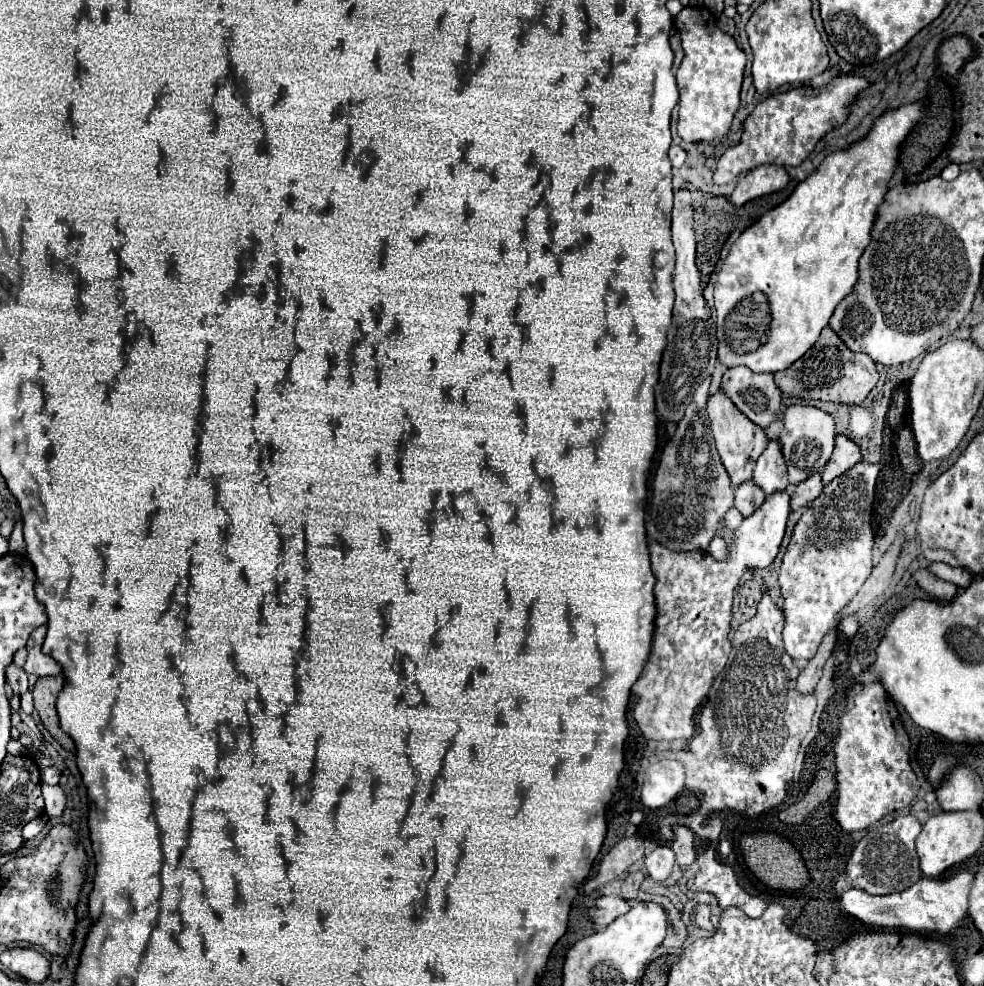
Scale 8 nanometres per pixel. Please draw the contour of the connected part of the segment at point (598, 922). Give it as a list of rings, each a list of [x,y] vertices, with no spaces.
[[[600,896],[596,904],[588,910],[588,918],[594,922],[596,930],[606,928],[610,922],[614,922],[618,916],[622,916],[630,904],[618,896]]]

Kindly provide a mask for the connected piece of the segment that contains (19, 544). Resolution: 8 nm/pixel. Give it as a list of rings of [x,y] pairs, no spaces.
[[[22,520],[16,522],[14,532],[12,532],[8,542],[10,542],[10,552],[14,552],[14,554],[26,554],[26,544],[24,544],[24,538],[22,538]]]

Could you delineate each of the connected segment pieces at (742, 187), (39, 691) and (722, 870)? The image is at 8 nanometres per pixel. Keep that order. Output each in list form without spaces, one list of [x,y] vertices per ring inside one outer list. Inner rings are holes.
[[[762,164],[738,180],[738,184],[736,184],[736,188],[728,200],[734,206],[742,206],[754,198],[782,190],[788,184],[788,180],[790,178],[782,166]]]
[[[58,674],[58,676],[48,676],[48,678],[38,678],[32,694],[34,694],[34,706],[42,718],[42,724],[48,728],[48,732],[66,748],[66,750],[72,750],[74,748],[74,740],[66,734],[66,740],[64,740],[64,732],[60,728],[60,722],[58,722],[58,714],[56,714],[56,708],[54,708],[54,702],[60,694],[64,686],[64,676]]]
[[[716,844],[702,850],[698,854],[698,874],[692,876],[690,888],[694,892],[710,892],[718,898],[718,906],[722,910],[726,908],[740,908],[748,918],[760,916],[768,902],[760,896],[750,896],[744,892],[742,886],[738,886],[738,880],[734,876],[734,870],[730,866],[724,866],[718,862],[716,856]]]

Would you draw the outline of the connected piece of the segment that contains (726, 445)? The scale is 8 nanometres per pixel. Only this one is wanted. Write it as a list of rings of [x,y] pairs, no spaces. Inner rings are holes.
[[[716,392],[714,396],[710,396],[708,406],[706,406],[708,418],[710,418],[710,430],[714,434],[714,442],[720,454],[720,460],[730,476],[732,486],[740,486],[742,482],[752,480],[752,472],[756,466],[758,456],[764,452],[764,448],[768,446],[768,438],[764,434],[764,430],[760,426],[754,426],[732,402],[724,392]]]

